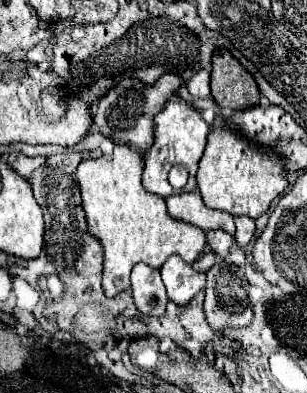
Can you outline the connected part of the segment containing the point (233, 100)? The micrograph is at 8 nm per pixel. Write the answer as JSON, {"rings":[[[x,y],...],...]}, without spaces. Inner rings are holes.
{"rings":[[[227,49],[213,53],[211,95],[219,107],[231,111],[259,105],[261,97],[253,75]]]}

